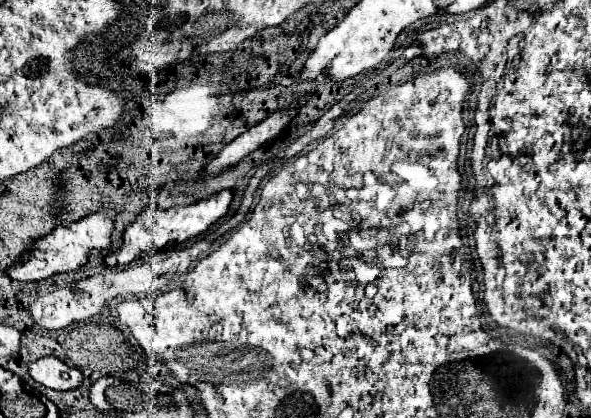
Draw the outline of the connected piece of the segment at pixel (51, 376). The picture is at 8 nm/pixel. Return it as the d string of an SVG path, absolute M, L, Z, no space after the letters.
M45 356L37 362L31 362L29 374L35 382L53 390L73 390L79 388L83 382L83 374L77 368L67 366L55 356Z

